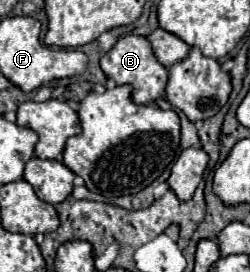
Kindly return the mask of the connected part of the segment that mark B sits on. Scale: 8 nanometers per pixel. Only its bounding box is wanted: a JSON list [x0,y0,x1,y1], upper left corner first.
[100,35,168,105]

